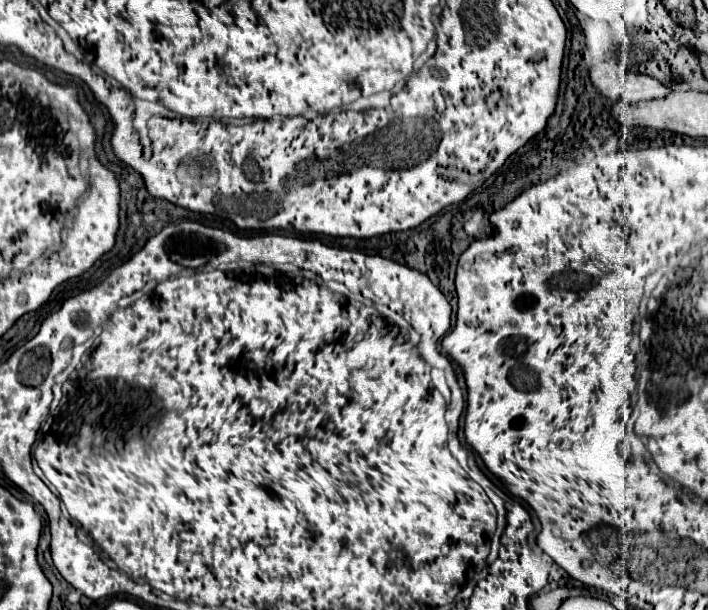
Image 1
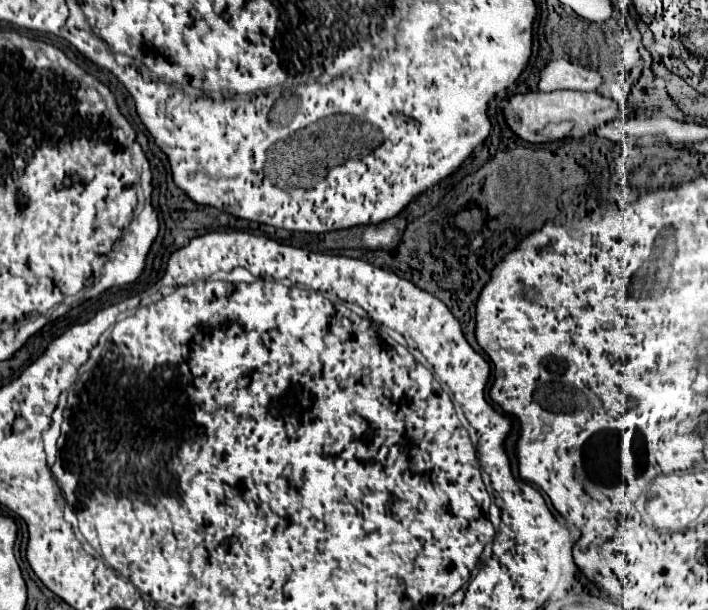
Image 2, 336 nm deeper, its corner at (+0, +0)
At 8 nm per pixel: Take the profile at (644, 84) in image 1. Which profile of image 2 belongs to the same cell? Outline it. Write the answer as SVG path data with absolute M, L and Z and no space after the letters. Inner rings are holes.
M556 58L542 70L538 88L544 92L554 92L554 90L594 92L602 84L604 84L604 78L596 70L590 70L580 64L572 64L564 58Z

